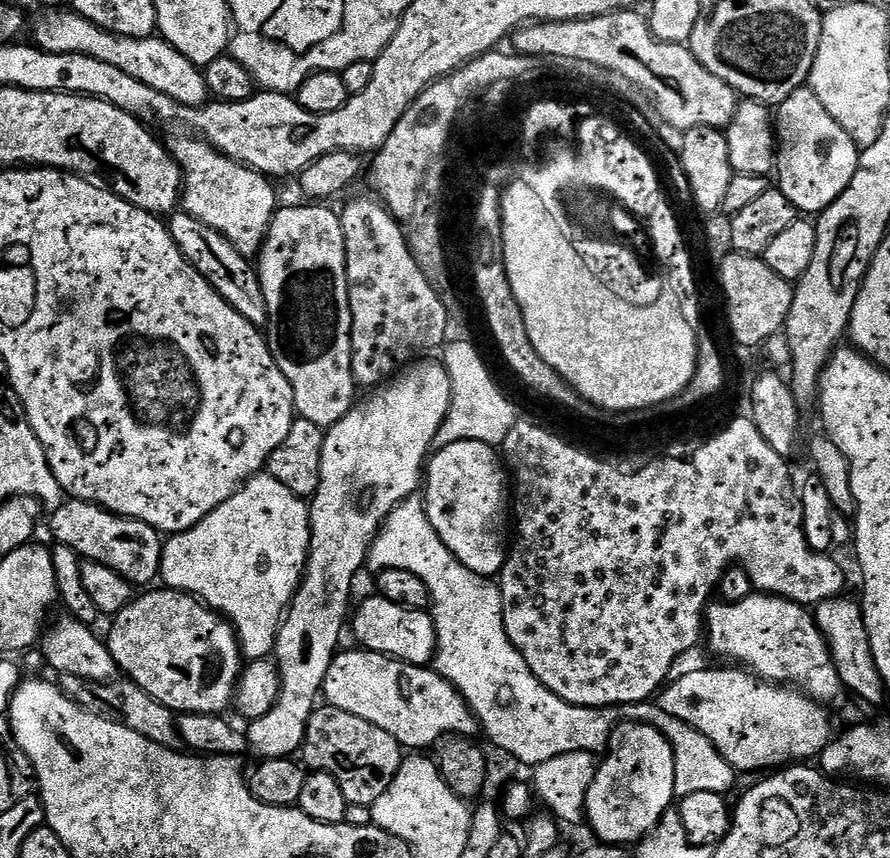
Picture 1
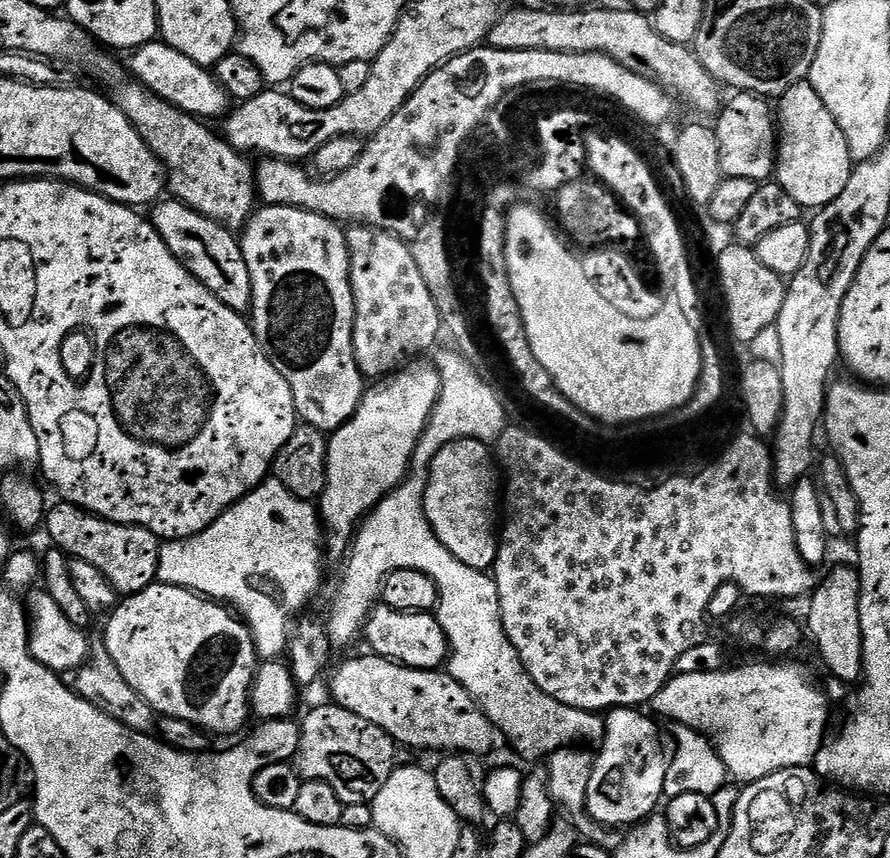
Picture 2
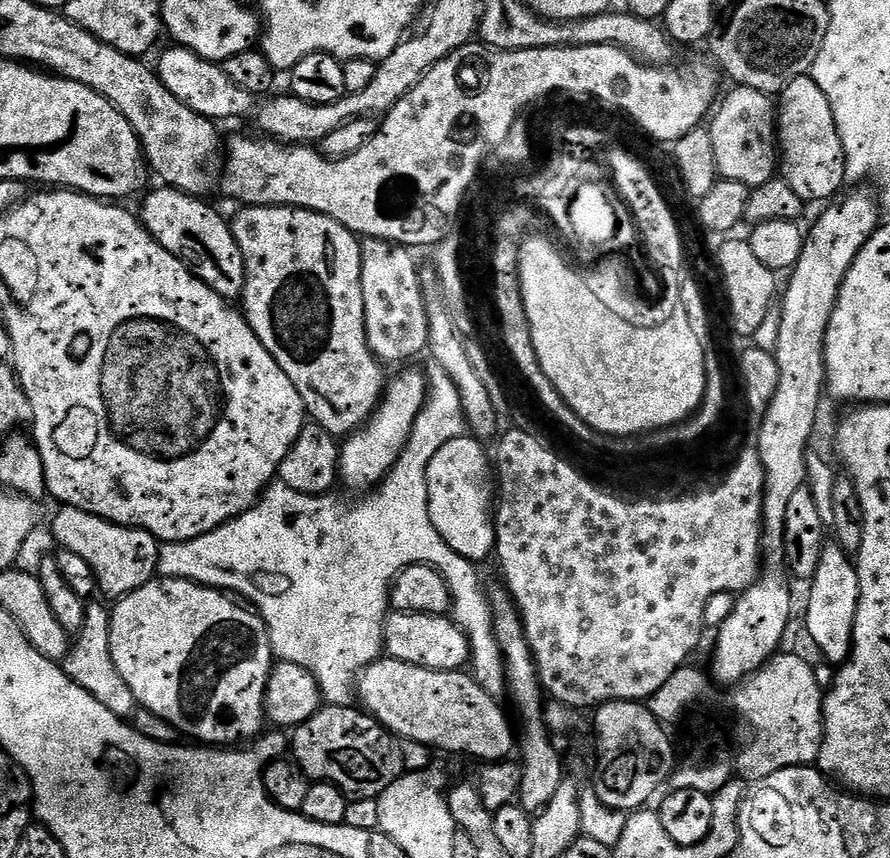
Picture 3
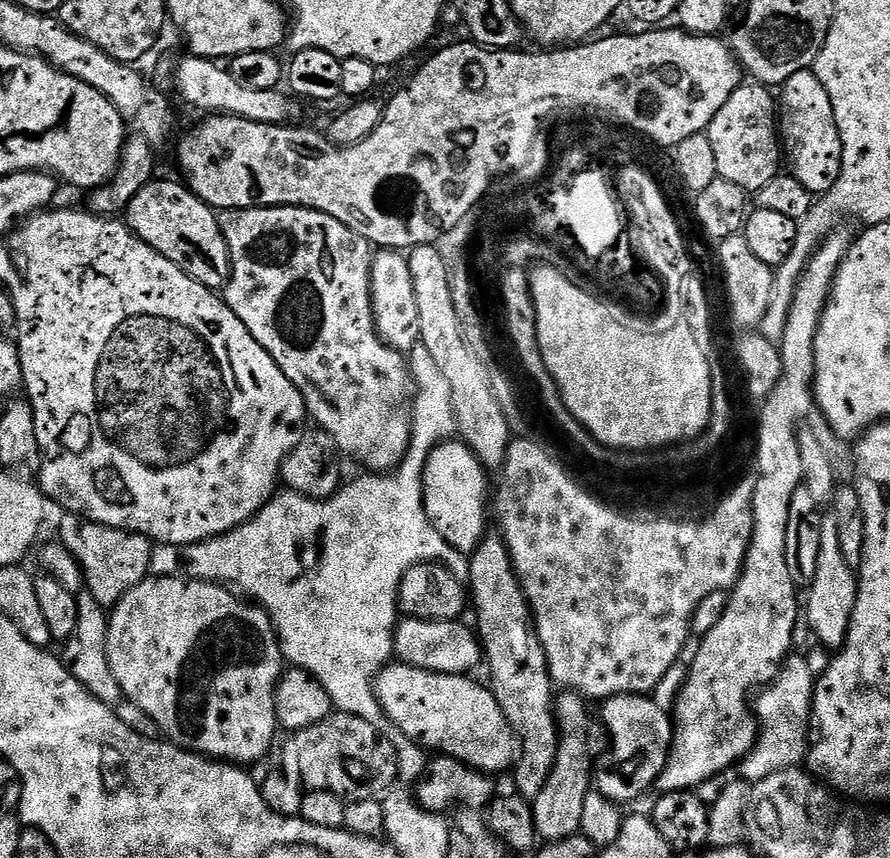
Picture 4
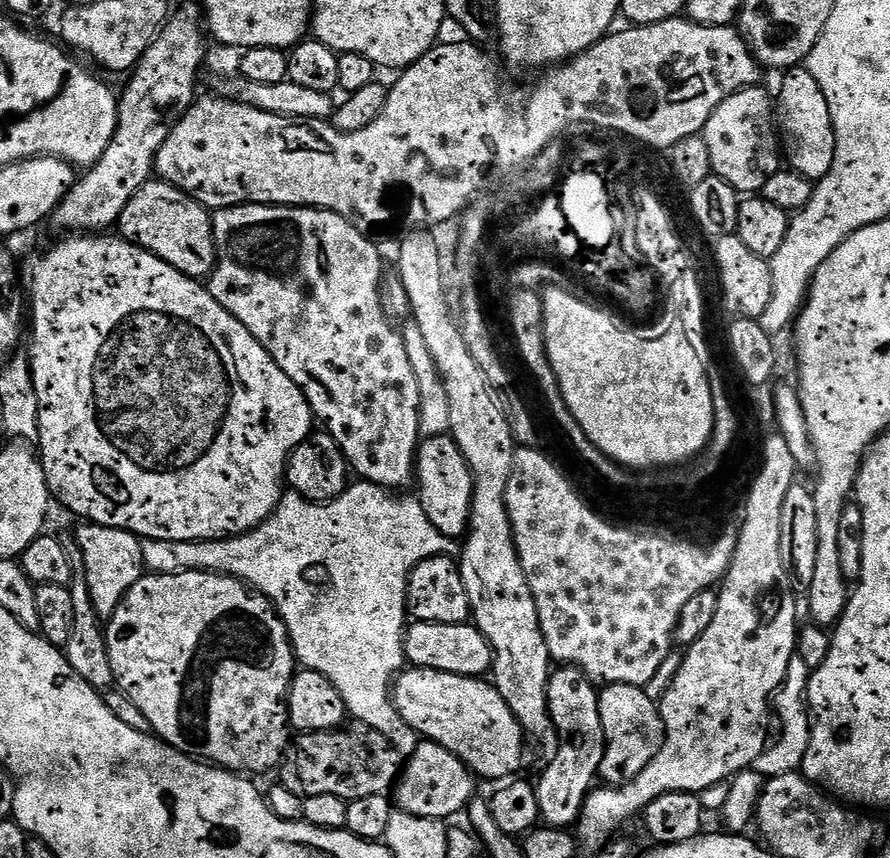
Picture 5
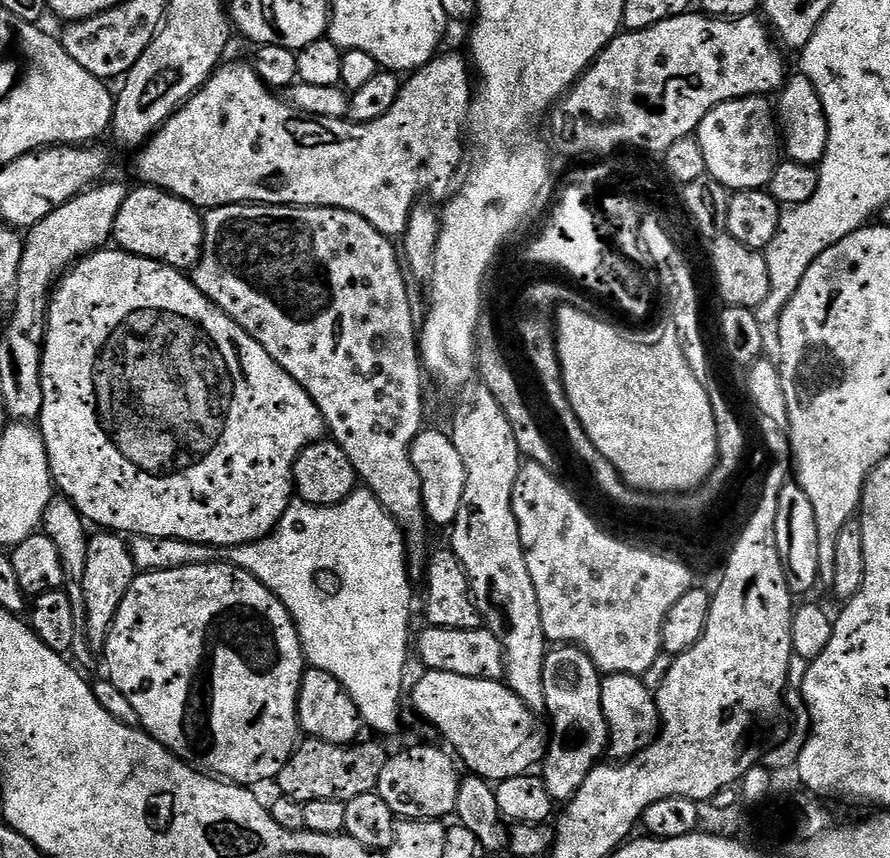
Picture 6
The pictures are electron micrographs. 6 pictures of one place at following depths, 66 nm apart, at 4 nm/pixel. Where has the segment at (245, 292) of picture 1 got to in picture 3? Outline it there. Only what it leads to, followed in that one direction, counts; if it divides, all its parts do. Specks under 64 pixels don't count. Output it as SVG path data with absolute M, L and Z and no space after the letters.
M156 186L156 189L144 200L144 205L138 211L138 219L144 225L144 229L161 244L174 258L181 260L184 265L197 276L203 284L210 286L218 295L225 300L232 302L243 293L246 282L246 270L244 269L244 259L242 250L232 233L231 223L227 219L223 220L214 209L208 205L207 199L191 196L185 192L180 192L176 188L167 186Z

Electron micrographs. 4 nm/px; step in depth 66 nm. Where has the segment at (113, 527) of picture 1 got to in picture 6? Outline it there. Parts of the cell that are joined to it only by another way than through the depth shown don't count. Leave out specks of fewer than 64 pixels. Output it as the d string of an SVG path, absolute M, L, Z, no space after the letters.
M100 530L89 539L84 579L86 618L82 628L93 653L103 653L110 630L114 626L114 618L118 614L118 606L122 606L122 598L126 598L126 590L130 590L137 575L138 569L132 557L129 541L123 535L111 530Z

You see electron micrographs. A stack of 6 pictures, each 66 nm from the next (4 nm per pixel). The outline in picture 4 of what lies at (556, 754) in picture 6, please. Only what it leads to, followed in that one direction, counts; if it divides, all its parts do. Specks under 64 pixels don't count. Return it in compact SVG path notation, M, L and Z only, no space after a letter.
M564 690L555 697L556 727L560 730L560 749L546 786L532 800L536 834L541 841L561 840L577 835L583 826L586 798L594 784L594 765L600 751L606 748L606 729L592 717L589 701L579 692Z

